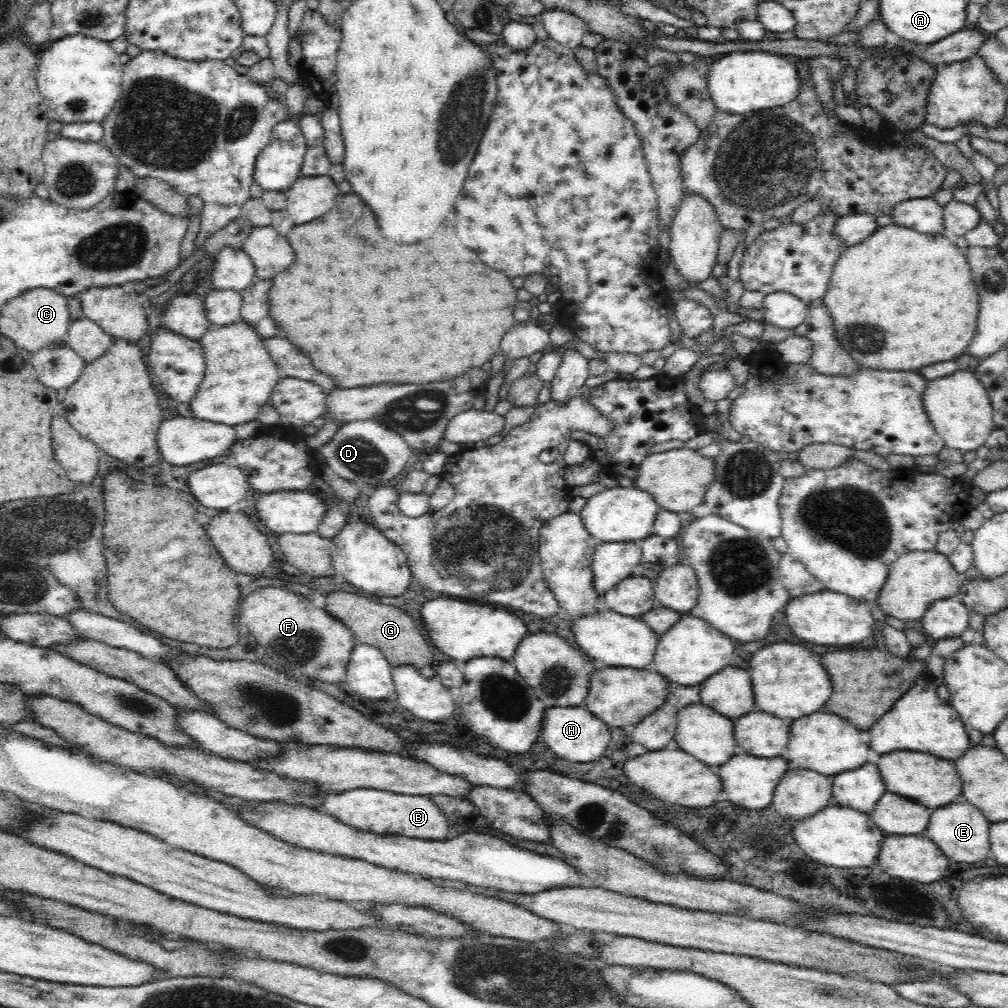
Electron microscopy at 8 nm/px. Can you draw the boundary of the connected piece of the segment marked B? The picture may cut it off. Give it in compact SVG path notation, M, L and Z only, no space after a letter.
M358 788L330 793L322 798L322 810L358 830L386 836L406 836L427 841L446 839L449 819L429 796L395 794L392 791Z

